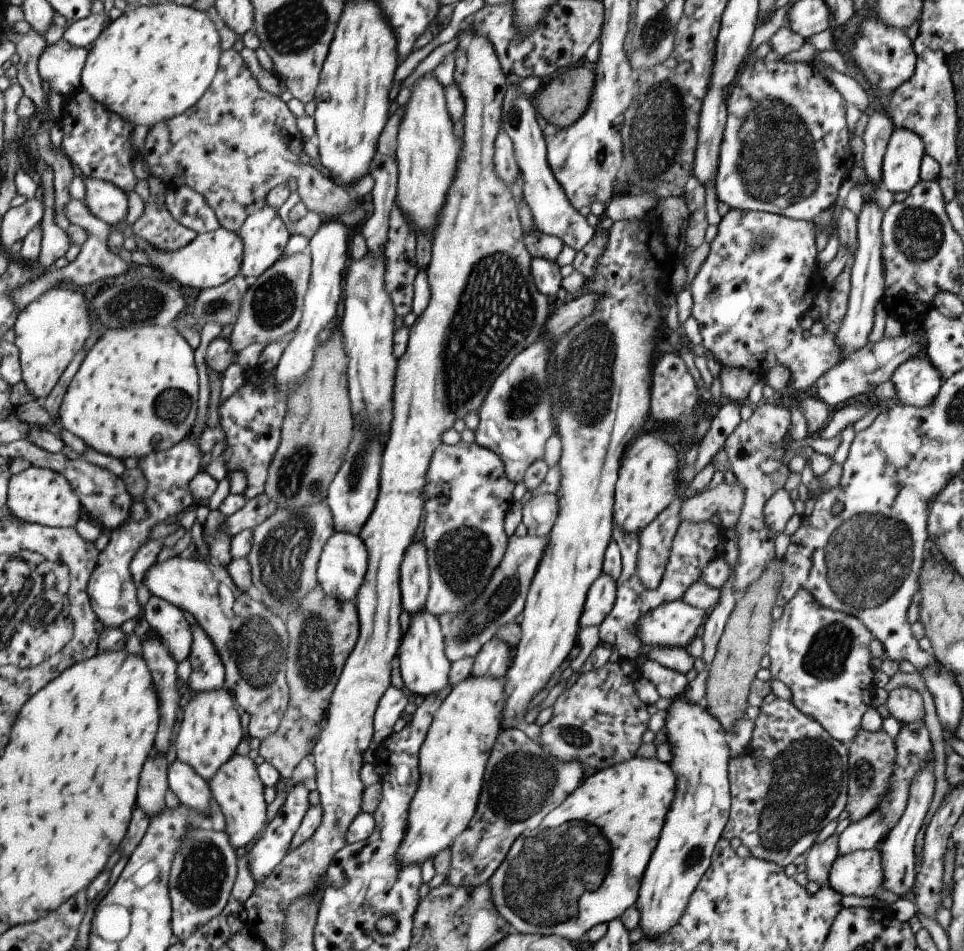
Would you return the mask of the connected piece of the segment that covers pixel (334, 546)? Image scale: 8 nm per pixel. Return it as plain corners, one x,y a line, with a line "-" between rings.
334,530
322,546
316,564
316,582
330,597
353,603
358,586
363,582
367,559
365,545
358,535

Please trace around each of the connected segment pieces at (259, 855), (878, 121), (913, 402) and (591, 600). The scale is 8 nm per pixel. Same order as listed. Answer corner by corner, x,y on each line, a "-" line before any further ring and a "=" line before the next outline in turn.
296,783
286,792
286,799
279,811
267,824
261,839
245,854
247,857
247,868
254,882
259,882
265,875
270,873
270,870
285,856
288,851
290,840
293,838
295,831
299,828
300,822
303,820
304,812
307,812
310,790
303,783
=
874,111
868,116
862,133
863,140
863,165
867,178
878,188
880,179
882,156
892,133
892,122
884,112
=
916,359
901,363
890,376
895,387
897,403
915,408
929,406
943,379
927,361
=
601,573
587,589
582,611
578,620
579,630
598,627
612,609
615,598
614,580

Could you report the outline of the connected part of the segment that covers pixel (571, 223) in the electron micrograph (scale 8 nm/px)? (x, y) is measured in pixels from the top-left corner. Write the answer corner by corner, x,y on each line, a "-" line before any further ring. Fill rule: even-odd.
517,84
507,87
504,94
500,130
505,132
512,142
514,159
523,180
521,196
530,208
535,230
557,237
563,245
577,252
592,239
594,228
589,226
585,217
569,204
553,173
549,170
542,130
535,121
538,115
533,106
533,96
519,96
516,86

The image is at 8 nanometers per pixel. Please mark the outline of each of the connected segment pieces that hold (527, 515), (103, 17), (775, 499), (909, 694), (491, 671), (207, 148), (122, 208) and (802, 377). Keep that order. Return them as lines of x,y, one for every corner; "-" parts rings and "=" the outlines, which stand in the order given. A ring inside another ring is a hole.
544,494
532,497
522,505
521,510
526,534
544,538
551,530
558,511
556,496
=
107,11
91,13
85,18
77,19
63,31
62,38
71,46
83,47
89,46
106,27
108,20
=
785,489
776,490
763,505
762,517
763,523
771,532
778,534
782,532
787,524
787,520
795,510
793,509
793,501
795,493
789,493
=
898,686
888,692
883,713
889,714
899,723
915,722
924,716
922,698
908,686
=
491,637
473,657
469,675
503,677
509,668
513,650
499,637
=
227,49
218,58
217,70
205,92
197,102
168,121
148,128
137,157
148,166
148,174
159,178
165,187
188,186
198,192
213,209
218,226
236,233
243,221
266,205
266,194
281,183
296,182
296,192
307,211
336,216
355,208
358,199
345,188
336,186
323,172
310,164
303,164
298,156
304,151
305,138
296,128
296,118
279,97
273,96
256,84
239,52
=
83,178
85,201
89,212
109,226
125,219
127,196
109,181
=
727,209
727,212
720,218
717,228
713,240
709,243
709,252
689,286
689,292
692,298
690,316
692,316
698,324
703,348
711,352
714,360
719,362
719,364
725,365
726,367
744,368
750,370
757,376
765,376
767,371
765,367
775,365
784,366
791,374
790,385
793,389
811,392
814,382
824,372
827,372
833,365
837,364
837,362
839,362
838,358
840,357
840,350
835,344
834,334
832,332
826,332
819,337
810,336
806,339
801,335
803,329
801,329
799,325
799,320
807,314
811,305
808,300
809,290
807,282
810,280
811,274
815,274
818,268
815,261
817,250
815,249
815,229
813,222
802,221
801,219
790,219
780,214
768,213
765,211

